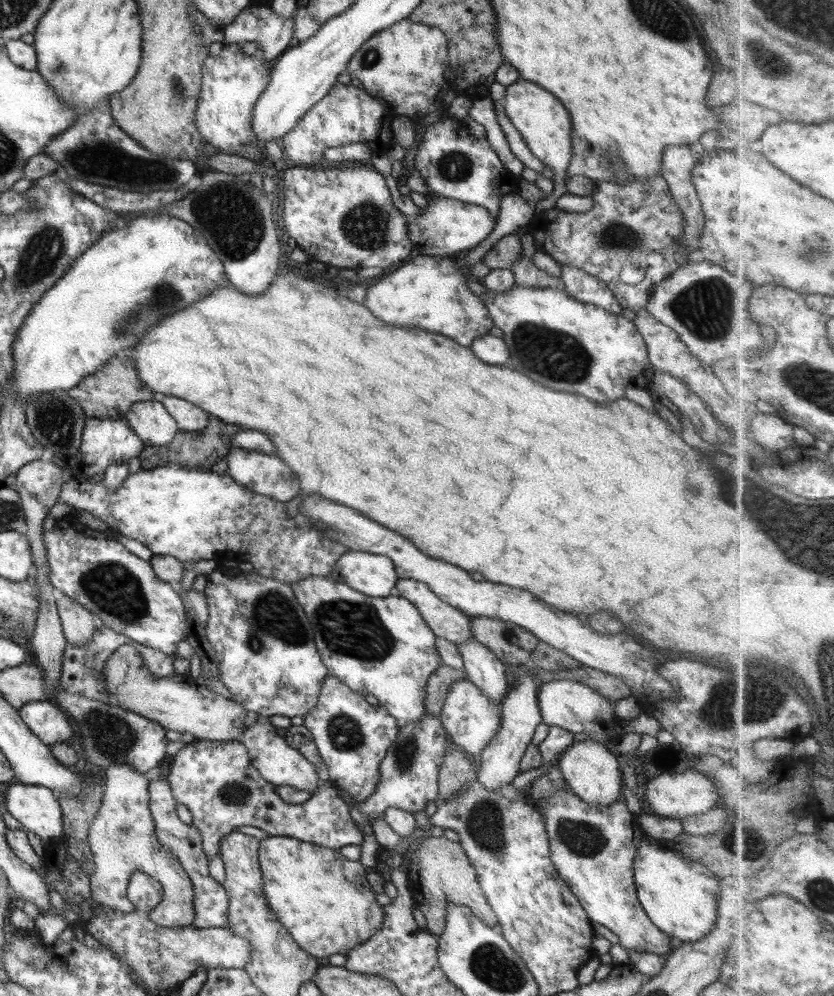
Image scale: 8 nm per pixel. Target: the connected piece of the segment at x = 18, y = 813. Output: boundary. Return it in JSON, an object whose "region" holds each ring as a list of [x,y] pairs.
{"region":[[[17,781],[4,796],[6,810],[26,832],[38,834],[46,845],[63,838],[63,813],[55,791]]]}

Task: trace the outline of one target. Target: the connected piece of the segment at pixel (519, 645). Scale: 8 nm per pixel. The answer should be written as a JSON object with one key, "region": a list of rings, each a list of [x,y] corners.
{"region":[[[471,617],[472,635],[500,660],[510,664],[527,664],[538,640],[532,632],[511,622],[488,617]]]}

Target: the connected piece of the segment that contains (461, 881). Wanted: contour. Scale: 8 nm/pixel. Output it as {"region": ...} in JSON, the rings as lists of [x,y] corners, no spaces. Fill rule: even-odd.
{"region":[[[445,836],[422,838],[420,846],[410,856],[408,873],[411,892],[416,897],[416,905],[426,917],[428,932],[435,935],[444,932],[448,903],[468,907],[484,924],[492,928],[499,926],[496,913],[490,908],[490,903],[476,880],[476,869],[459,842]]]}

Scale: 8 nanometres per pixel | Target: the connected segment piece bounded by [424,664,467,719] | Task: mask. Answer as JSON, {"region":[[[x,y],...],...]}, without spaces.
{"region":[[[442,664],[438,670],[428,678],[425,687],[426,697],[424,702],[425,713],[440,719],[441,711],[445,704],[445,698],[454,682],[467,680],[465,670],[458,670]]]}

